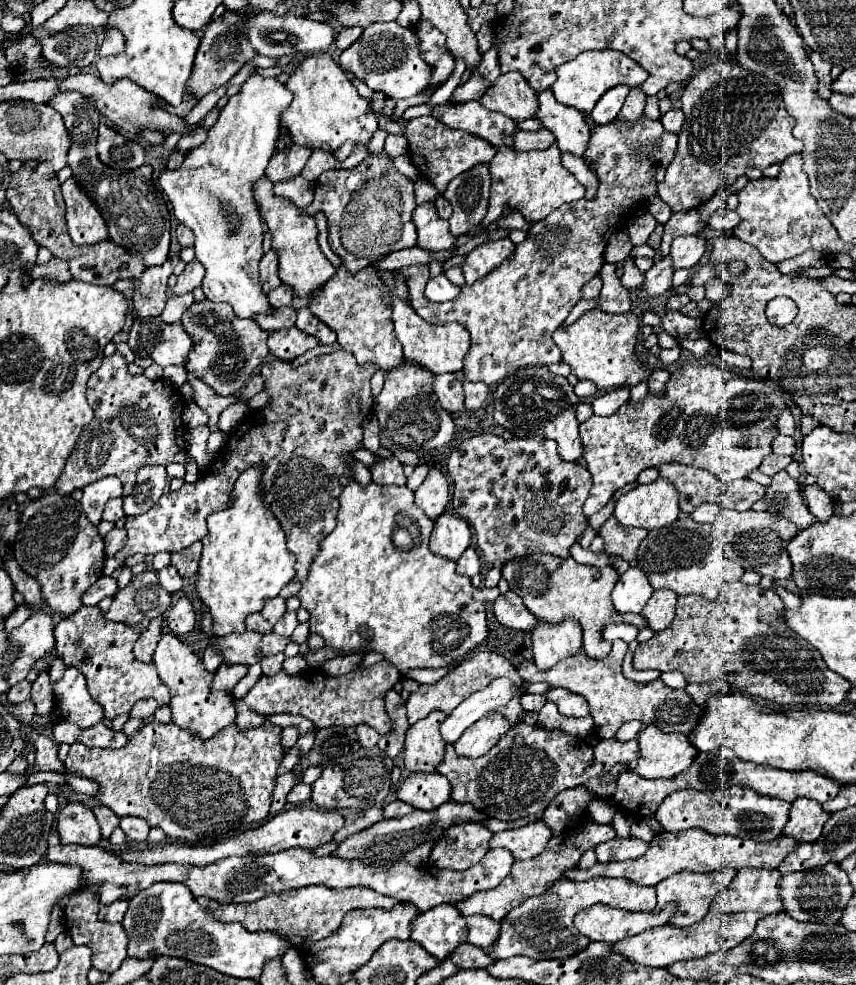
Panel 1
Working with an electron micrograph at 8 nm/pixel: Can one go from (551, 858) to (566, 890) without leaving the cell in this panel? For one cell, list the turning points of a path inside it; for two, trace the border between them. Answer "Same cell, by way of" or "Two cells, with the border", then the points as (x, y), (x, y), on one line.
Two cells, with the border (500, 923), (509, 915), (511, 910), (518, 908), (528, 899), (541, 896), (553, 884), (556, 884), (564, 877)

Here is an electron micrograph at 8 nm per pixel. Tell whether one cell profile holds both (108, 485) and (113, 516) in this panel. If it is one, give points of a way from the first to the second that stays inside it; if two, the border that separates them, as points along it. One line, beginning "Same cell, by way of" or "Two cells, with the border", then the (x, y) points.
Two cells, with the border (102, 519), (102, 513), (105, 504), (107, 504), (107, 502), (109, 500), (112, 500), (113, 498), (123, 497)

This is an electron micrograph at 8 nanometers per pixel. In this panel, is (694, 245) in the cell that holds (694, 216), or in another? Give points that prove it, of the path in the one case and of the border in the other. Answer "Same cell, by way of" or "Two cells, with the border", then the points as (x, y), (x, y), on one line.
Two cells, with the border (670, 255), (670, 247), (672, 241), (675, 238), (686, 235), (700, 235)

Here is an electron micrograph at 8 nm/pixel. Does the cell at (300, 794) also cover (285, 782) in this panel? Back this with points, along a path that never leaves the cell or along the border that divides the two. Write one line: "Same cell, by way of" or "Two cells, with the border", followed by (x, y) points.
Two cells, with the border (288, 806), (286, 803), (287, 796), (289, 795), (289, 792), (291, 792), (291, 790), (301, 780)

